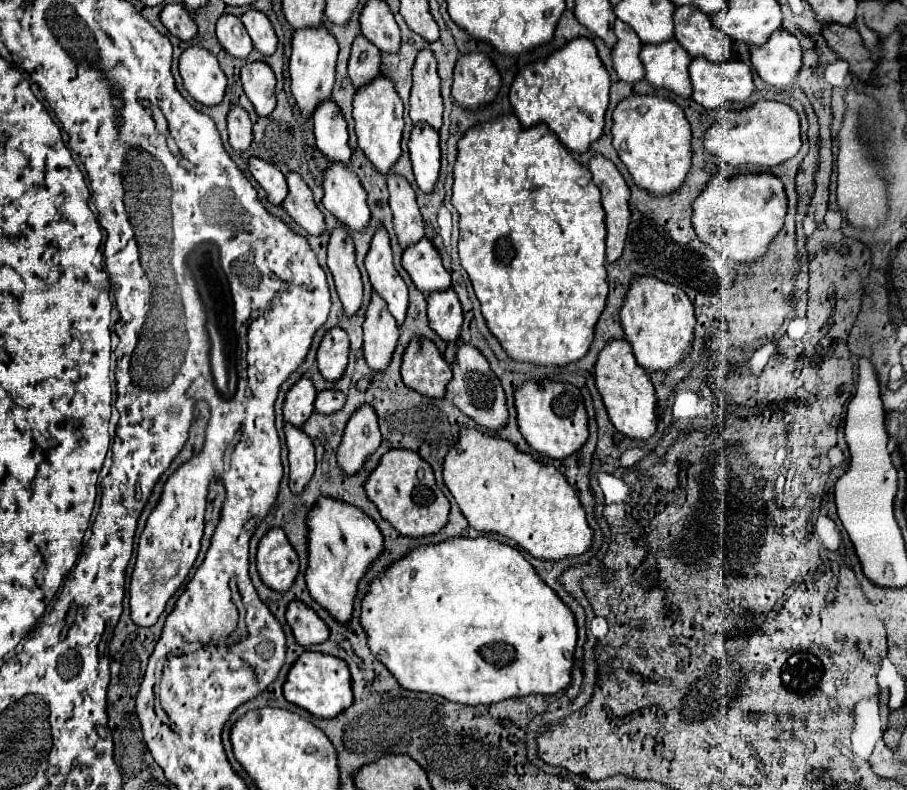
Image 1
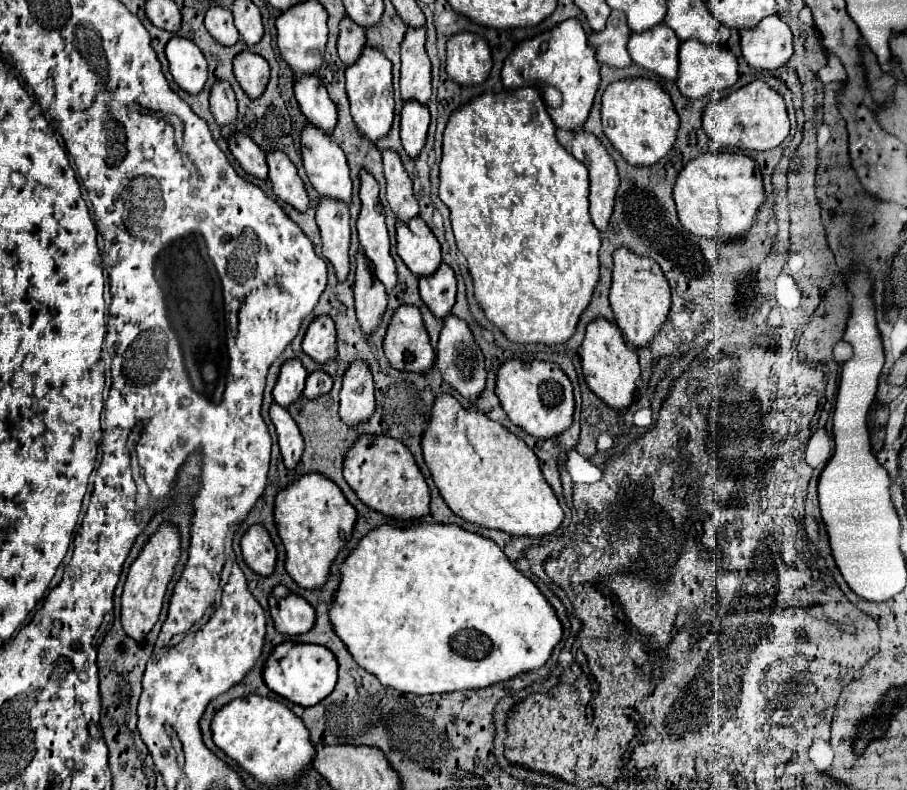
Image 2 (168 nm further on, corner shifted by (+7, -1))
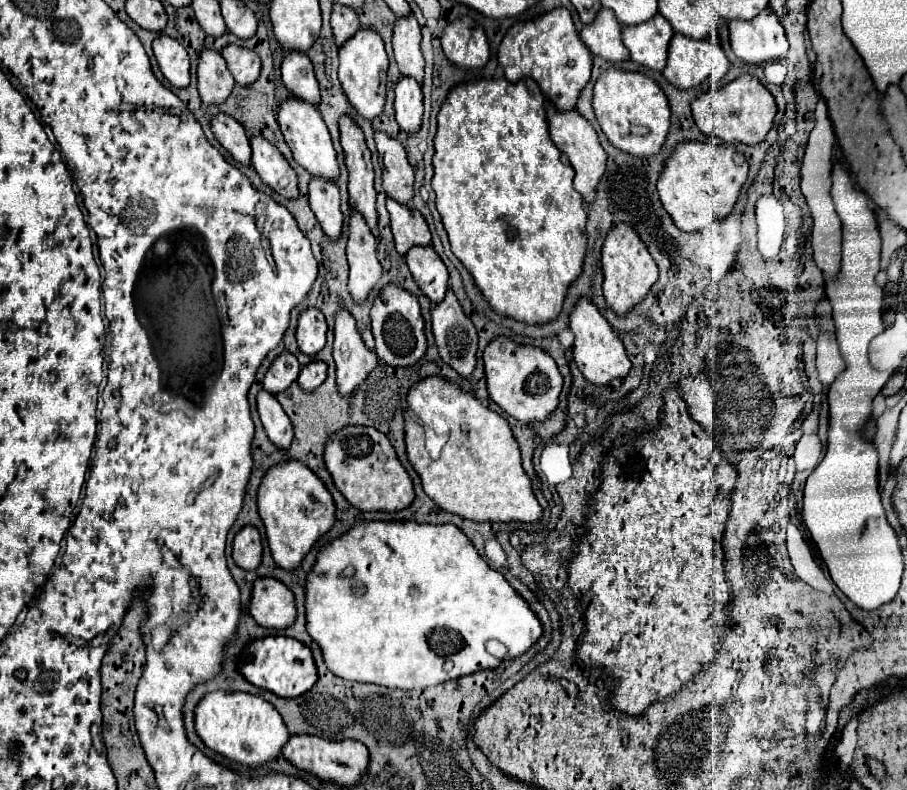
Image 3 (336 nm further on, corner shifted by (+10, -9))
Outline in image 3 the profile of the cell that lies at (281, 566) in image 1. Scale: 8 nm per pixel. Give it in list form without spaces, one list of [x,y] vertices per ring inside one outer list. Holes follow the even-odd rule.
[[[243,526],[233,540],[233,560],[243,570],[255,570],[261,562],[261,536],[255,526]]]

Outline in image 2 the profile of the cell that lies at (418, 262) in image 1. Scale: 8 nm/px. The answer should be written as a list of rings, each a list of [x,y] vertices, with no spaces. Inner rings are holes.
[[[420,216],[410,220],[408,224],[398,222],[398,256],[408,266],[408,270],[422,278],[432,276],[436,268],[440,268],[440,244],[436,236],[430,232],[430,228],[424,224]]]

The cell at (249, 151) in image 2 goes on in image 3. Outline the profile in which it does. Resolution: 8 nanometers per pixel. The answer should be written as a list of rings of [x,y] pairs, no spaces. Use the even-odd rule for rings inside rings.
[[[215,114],[211,120],[211,128],[215,138],[219,140],[219,144],[241,164],[249,164],[251,162],[251,146],[249,146],[249,138],[245,134],[245,130],[241,128],[241,124],[237,124],[237,120],[233,120],[233,116],[225,116],[225,114]]]

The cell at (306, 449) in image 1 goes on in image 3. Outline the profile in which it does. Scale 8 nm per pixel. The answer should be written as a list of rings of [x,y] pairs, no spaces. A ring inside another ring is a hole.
[[[261,390],[257,394],[257,412],[269,440],[279,448],[289,448],[293,440],[293,426],[291,426],[289,416],[283,412],[281,404],[271,392]]]

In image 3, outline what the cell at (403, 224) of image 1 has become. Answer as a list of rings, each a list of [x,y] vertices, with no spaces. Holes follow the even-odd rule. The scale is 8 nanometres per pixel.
[[[375,132],[375,144],[383,160],[383,188],[387,196],[409,204],[413,196],[413,168],[407,162],[403,144],[383,132]]]

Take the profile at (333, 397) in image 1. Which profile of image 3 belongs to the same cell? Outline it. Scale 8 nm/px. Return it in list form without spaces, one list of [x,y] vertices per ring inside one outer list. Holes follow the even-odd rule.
[[[313,360],[301,368],[297,382],[303,390],[313,390],[313,388],[321,386],[325,382],[325,378],[327,378],[327,364],[321,360]]]

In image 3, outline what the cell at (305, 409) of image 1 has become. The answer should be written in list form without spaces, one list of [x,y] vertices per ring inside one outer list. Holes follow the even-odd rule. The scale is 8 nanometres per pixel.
[[[283,352],[269,366],[265,380],[263,380],[263,388],[269,390],[271,394],[277,394],[277,392],[289,388],[289,384],[293,380],[297,380],[299,370],[301,370],[301,366],[299,366],[297,358],[291,352]]]

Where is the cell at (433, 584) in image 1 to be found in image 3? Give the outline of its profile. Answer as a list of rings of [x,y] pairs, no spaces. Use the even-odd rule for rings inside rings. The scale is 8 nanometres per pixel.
[[[413,520],[407,522],[361,522],[347,530],[345,534],[333,538],[329,544],[325,544],[315,560],[313,570],[305,578],[305,630],[309,636],[319,644],[323,652],[323,662],[327,668],[345,680],[355,680],[355,682],[373,682],[379,686],[387,688],[403,688],[403,690],[413,690],[413,688],[427,688],[427,686],[437,686],[447,680],[461,678],[465,674],[473,674],[483,668],[495,668],[501,664],[499,658],[491,656],[485,650],[485,642],[489,638],[497,638],[509,652],[511,658],[523,654],[533,642],[539,640],[541,636],[541,622],[537,616],[531,612],[525,600],[507,584],[501,572],[493,570],[487,566],[487,562],[477,554],[475,546],[461,534],[455,524],[419,524]],[[345,566],[355,566],[355,574],[351,578],[343,578]]]

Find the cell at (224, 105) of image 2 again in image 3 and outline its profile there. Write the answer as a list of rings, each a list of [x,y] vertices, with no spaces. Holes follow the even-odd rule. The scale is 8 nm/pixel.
[[[203,48],[197,64],[197,88],[203,104],[221,104],[227,100],[235,80],[215,48]]]

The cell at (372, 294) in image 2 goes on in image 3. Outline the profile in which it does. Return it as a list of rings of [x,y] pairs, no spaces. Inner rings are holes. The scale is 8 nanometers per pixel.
[[[353,208],[349,218],[347,260],[351,268],[349,292],[355,300],[363,300],[381,278],[381,264],[377,260],[377,238],[365,224],[365,218]]]

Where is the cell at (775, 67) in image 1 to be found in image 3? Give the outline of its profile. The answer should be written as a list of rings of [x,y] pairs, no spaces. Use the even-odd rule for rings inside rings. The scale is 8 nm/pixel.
[[[771,6],[753,20],[731,20],[729,38],[735,56],[753,64],[779,58],[789,50],[785,30]]]

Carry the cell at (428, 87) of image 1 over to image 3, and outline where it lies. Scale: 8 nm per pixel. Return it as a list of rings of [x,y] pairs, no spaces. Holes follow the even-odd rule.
[[[413,14],[397,18],[393,26],[393,50],[399,72],[423,82],[423,54],[421,54],[421,28]]]

